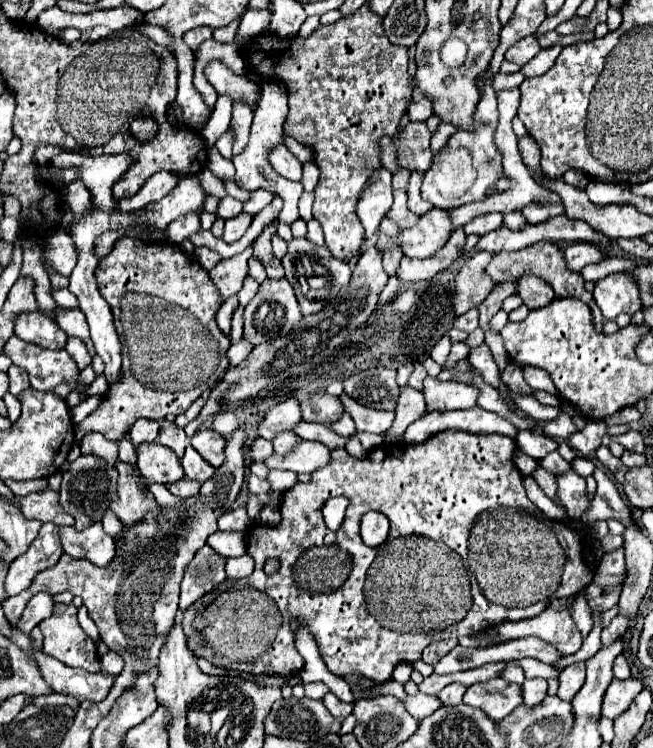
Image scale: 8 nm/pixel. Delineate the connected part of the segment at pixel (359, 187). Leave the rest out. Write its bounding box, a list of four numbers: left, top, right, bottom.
[243,4,412,262]

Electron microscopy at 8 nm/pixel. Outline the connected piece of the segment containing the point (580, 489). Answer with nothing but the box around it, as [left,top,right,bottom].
[556,470,590,518]

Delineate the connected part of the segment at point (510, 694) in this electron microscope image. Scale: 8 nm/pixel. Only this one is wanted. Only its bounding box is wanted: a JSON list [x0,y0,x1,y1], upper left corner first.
[464,678,524,722]

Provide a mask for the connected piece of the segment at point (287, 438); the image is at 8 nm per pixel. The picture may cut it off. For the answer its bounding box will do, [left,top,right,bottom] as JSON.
[272,432,302,456]

